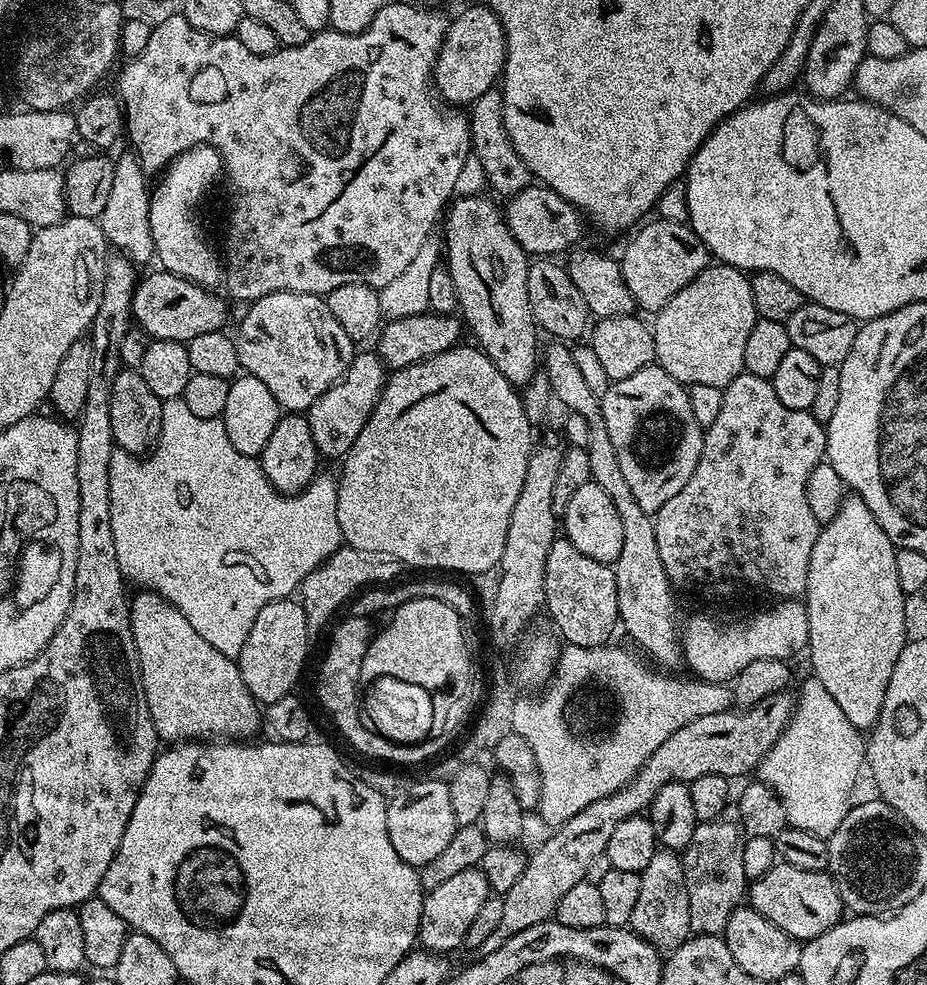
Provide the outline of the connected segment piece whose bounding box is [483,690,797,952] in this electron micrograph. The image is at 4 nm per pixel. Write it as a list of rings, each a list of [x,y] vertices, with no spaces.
[[[791,691],[775,692],[773,696],[767,696],[762,702],[745,707],[740,712],[704,712],[701,716],[696,716],[693,720],[688,720],[684,725],[673,727],[670,738],[646,758],[646,762],[638,770],[638,774],[626,786],[619,788],[614,794],[606,798],[600,798],[598,802],[590,802],[586,810],[578,810],[574,818],[570,818],[565,824],[559,825],[556,832],[549,840],[544,840],[528,857],[526,870],[522,870],[522,878],[518,878],[515,886],[510,886],[508,892],[502,896],[502,922],[498,922],[498,930],[490,934],[484,943],[484,952],[498,950],[514,934],[522,934],[530,926],[549,923],[555,917],[558,902],[562,902],[562,894],[568,893],[573,886],[578,886],[578,882],[586,879],[590,866],[596,856],[605,855],[608,851],[610,834],[614,834],[614,826],[618,822],[626,822],[626,818],[639,816],[647,813],[652,805],[652,799],[662,790],[662,786],[673,782],[690,782],[694,778],[702,778],[702,774],[718,774],[735,778],[744,776],[747,772],[755,773],[762,763],[764,755],[778,742],[780,735],[787,730],[789,722],[792,721],[792,714],[796,710],[797,697],[791,696]]]

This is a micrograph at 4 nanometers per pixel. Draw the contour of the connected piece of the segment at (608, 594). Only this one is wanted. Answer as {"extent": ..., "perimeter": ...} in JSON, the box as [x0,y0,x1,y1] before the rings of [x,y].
{"extent":[543,538,620,648],"perimeter":[[[558,538],[554,546],[550,546],[550,558],[546,558],[543,607],[546,612],[548,608],[551,627],[565,645],[593,648],[609,643],[613,639],[612,631],[620,624],[615,571],[582,554],[567,538]]]}

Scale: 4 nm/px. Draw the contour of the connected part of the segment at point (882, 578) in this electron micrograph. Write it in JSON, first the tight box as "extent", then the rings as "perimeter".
{"extent":[806,494,909,730],"perimeter":[[[855,494],[845,495],[838,506],[838,514],[821,527],[818,542],[810,554],[808,581],[806,582],[806,607],[808,610],[808,647],[806,656],[812,659],[811,675],[838,702],[846,718],[861,730],[875,728],[882,714],[882,702],[886,698],[886,686],[890,686],[890,674],[898,666],[898,654],[902,654],[909,639],[908,616],[904,613],[906,597],[898,586],[898,574],[894,567],[896,545],[890,542],[886,530],[878,526],[878,518],[870,514],[870,506]]]}

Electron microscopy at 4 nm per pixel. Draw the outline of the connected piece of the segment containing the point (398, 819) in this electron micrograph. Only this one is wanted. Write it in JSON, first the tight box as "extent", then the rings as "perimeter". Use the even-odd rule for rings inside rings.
{"extent":[386,778,457,866],"perimeter":[[[429,778],[412,784],[388,801],[386,826],[390,830],[390,842],[394,842],[394,850],[398,850],[398,858],[404,864],[423,866],[426,862],[438,858],[442,850],[454,838],[457,822],[454,810],[450,807],[450,790],[443,780]]]}

